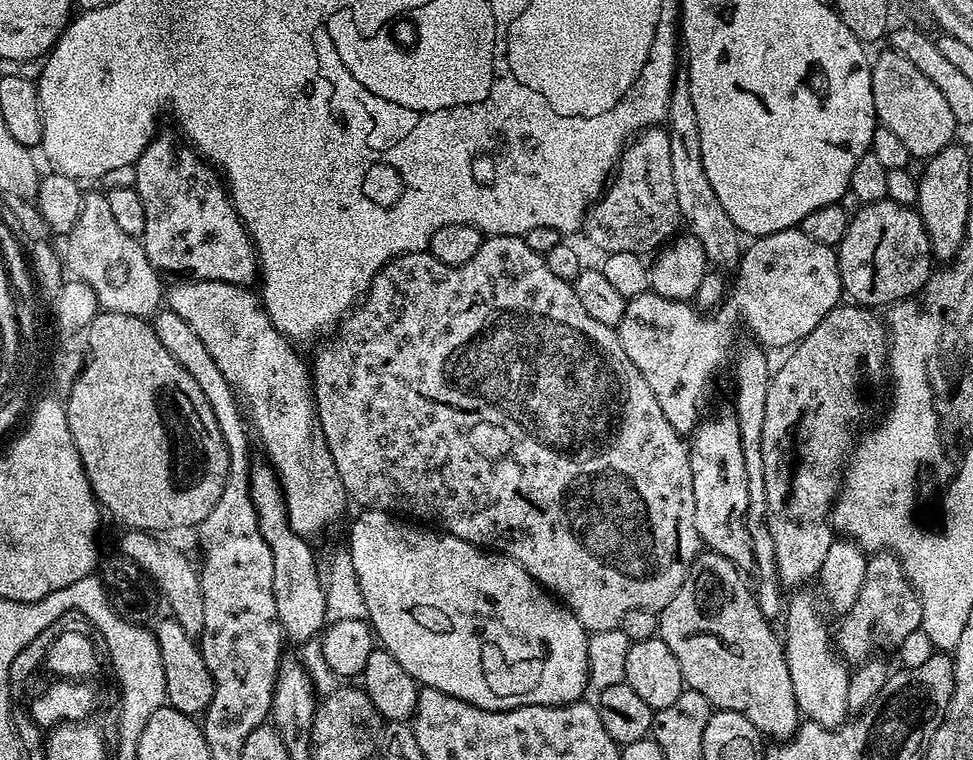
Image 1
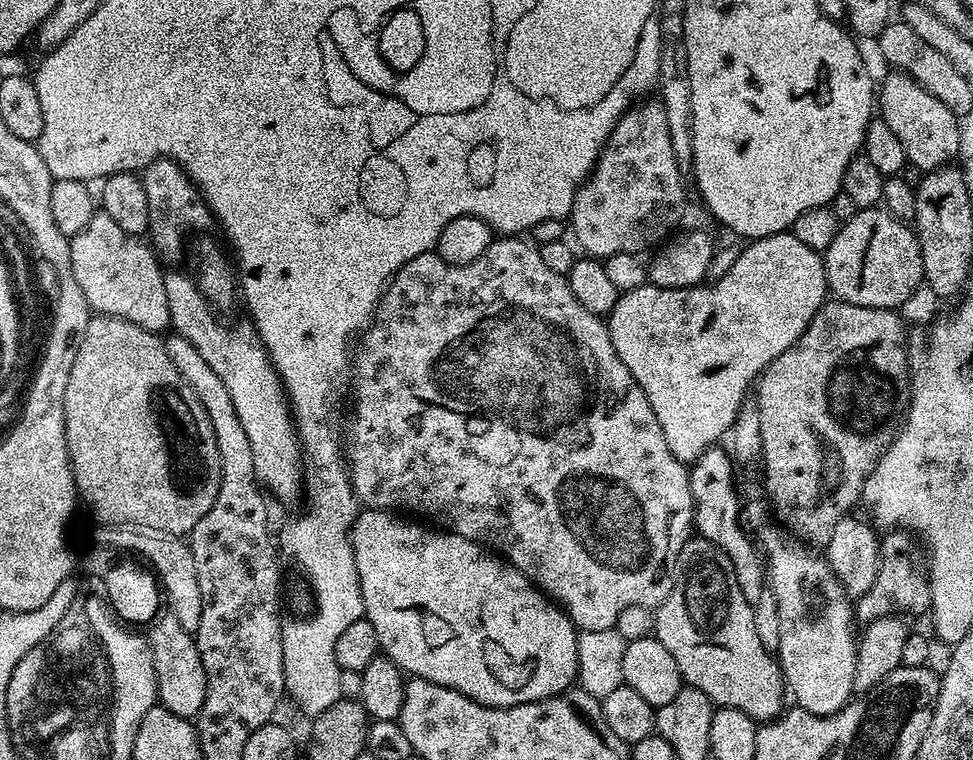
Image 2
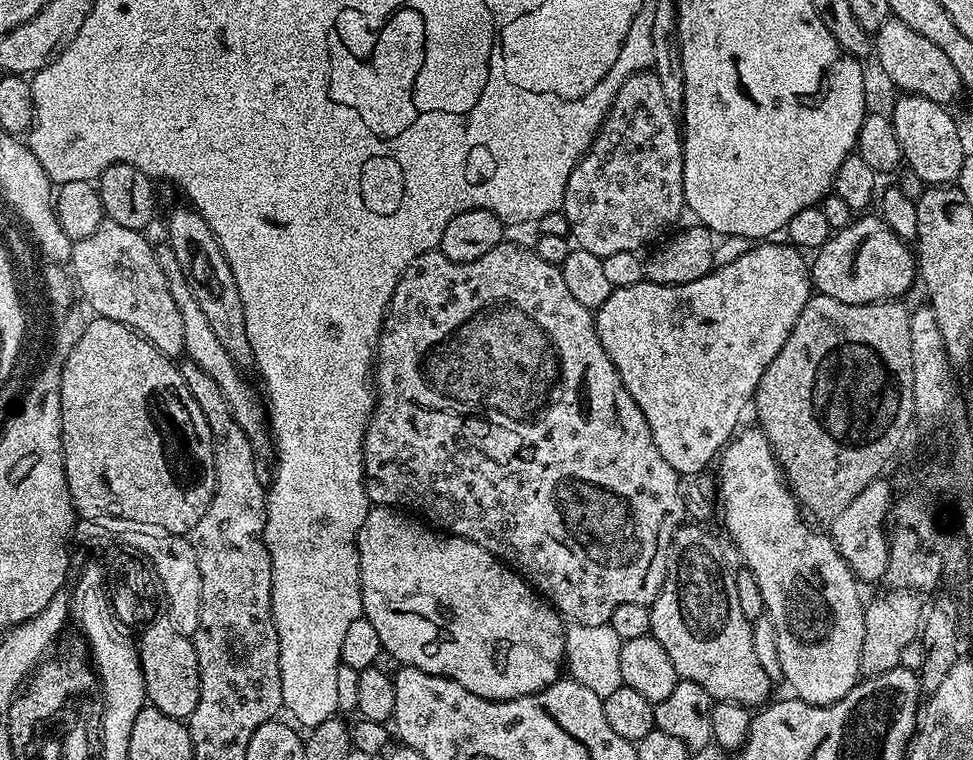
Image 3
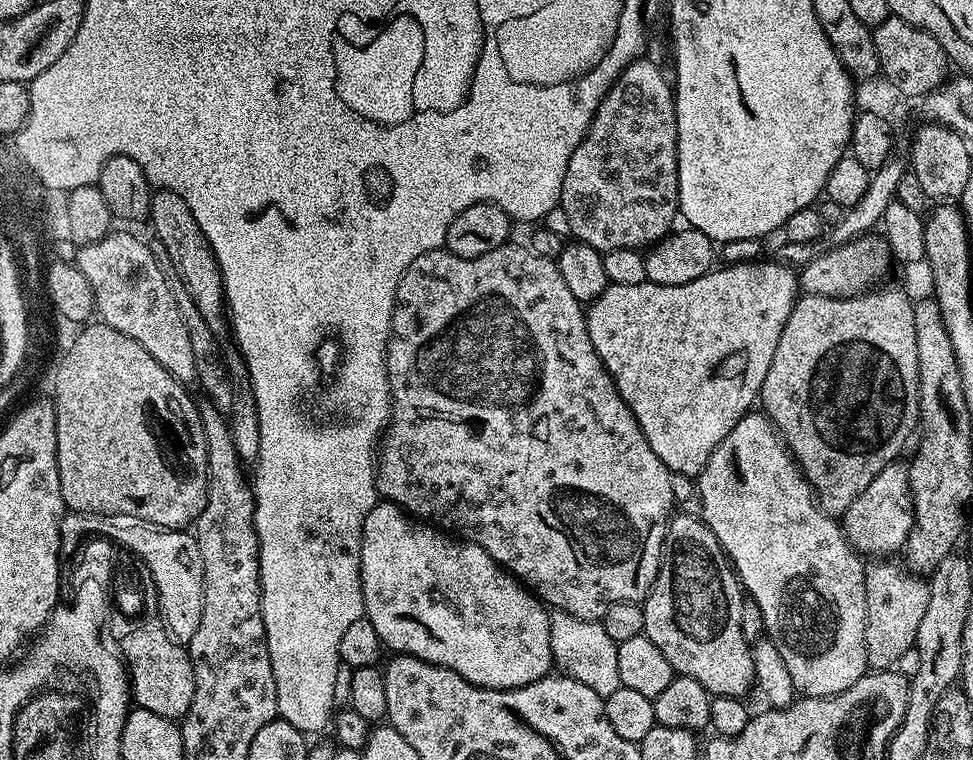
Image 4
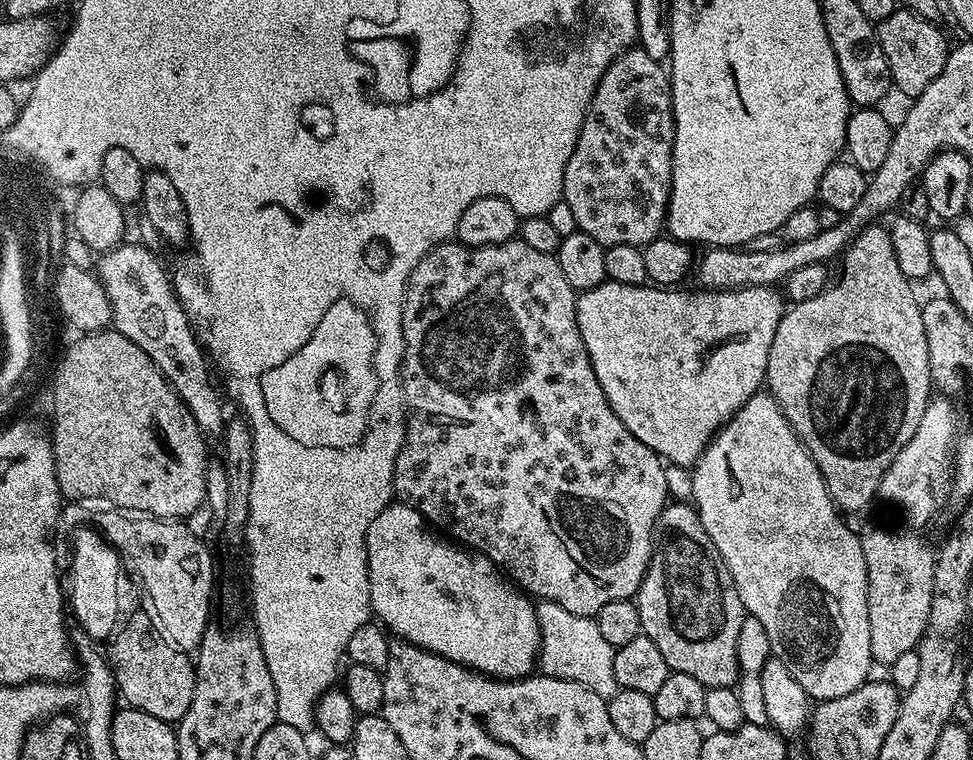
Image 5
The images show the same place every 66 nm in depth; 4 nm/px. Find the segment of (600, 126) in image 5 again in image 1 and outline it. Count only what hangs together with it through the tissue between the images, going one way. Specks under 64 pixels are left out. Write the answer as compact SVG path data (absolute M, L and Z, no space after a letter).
M664 126L645 128L637 132L628 147L621 152L620 162L616 165L614 175L605 187L603 196L589 208L588 215L584 218L583 235L588 235L589 242L600 251L600 254L609 252L652 254L677 235L676 227L680 228L681 224L677 191L674 190L673 183L673 167L670 166L668 129Z

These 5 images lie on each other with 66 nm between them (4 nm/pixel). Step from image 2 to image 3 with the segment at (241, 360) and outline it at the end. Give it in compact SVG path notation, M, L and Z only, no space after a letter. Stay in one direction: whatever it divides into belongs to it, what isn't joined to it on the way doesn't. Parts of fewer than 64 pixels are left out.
M174 262L165 263L164 273L166 274L166 286L170 286L170 298L174 298L174 306L178 306L178 314L182 316L182 338L187 359L193 360L199 368L210 374L210 378L214 378L214 382L218 382L218 390L222 390L238 426L242 426L253 448L263 450L264 447L269 447L270 424L266 419L265 405L261 401L260 404L256 401L251 386L243 380L245 377L241 370L236 368L234 362L230 360L230 355L226 354L226 350L219 345L219 339L214 336L210 323L206 322L205 315L202 314L202 310L198 308L198 304L192 297L191 288L182 272L182 266Z

